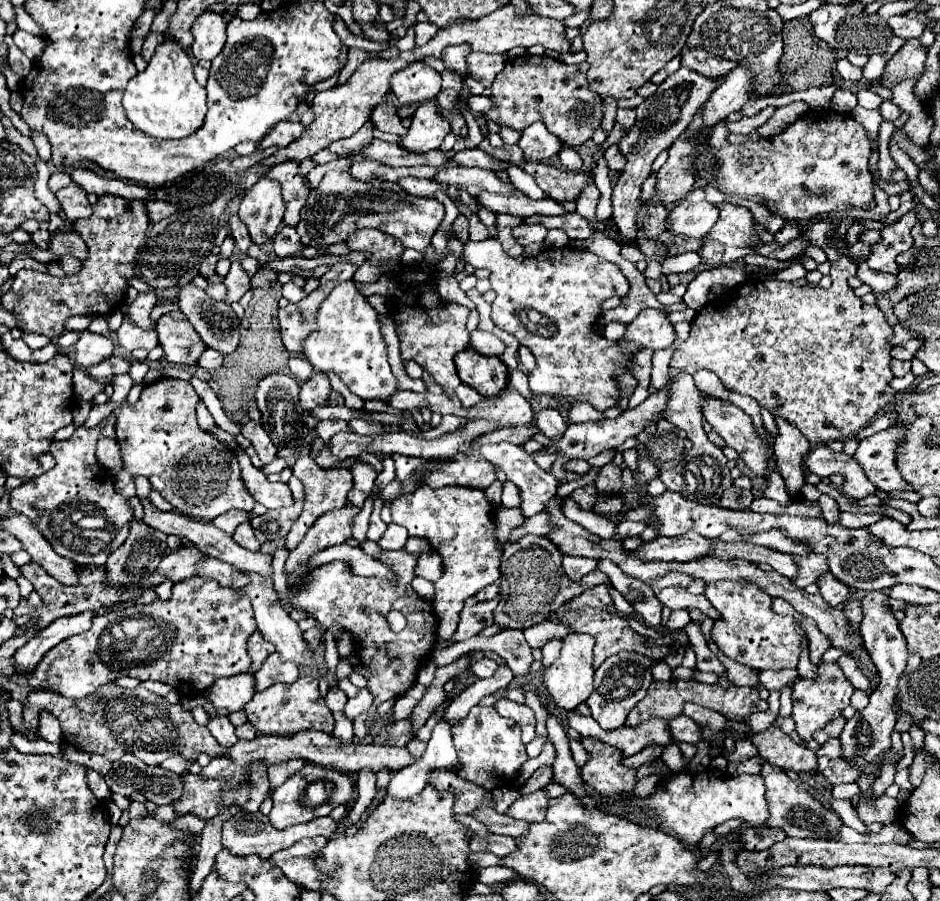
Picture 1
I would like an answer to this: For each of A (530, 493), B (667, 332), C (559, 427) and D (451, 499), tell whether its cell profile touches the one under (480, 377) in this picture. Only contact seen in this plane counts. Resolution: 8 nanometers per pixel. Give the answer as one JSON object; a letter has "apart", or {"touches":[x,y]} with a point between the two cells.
{"A":"apart","B":"apart","C":"apart","D":"apart"}

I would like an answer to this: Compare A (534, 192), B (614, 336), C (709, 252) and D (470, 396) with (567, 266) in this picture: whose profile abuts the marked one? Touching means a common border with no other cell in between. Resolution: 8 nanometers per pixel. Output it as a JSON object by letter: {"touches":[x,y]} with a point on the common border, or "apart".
{"A":"apart","B":{"touches":[606,339]},"C":"apart","D":"apart"}

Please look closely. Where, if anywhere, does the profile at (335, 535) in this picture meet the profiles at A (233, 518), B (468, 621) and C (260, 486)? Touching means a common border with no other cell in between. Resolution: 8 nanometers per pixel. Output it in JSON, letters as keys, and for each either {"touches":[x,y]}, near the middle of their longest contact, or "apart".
{"A":"apart","B":"apart","C":"apart"}

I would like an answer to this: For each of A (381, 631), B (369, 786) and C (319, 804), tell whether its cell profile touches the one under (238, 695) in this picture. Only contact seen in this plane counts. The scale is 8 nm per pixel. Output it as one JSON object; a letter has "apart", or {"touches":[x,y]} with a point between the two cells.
{"A":"apart","B":"apart","C":"apart"}

